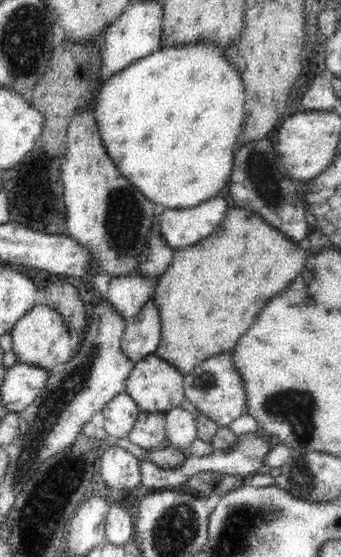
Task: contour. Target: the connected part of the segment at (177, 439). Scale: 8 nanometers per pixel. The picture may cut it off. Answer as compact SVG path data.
M182 406L174 407L166 413L165 436L168 443L180 451L186 451L197 438L197 421L195 416Z

